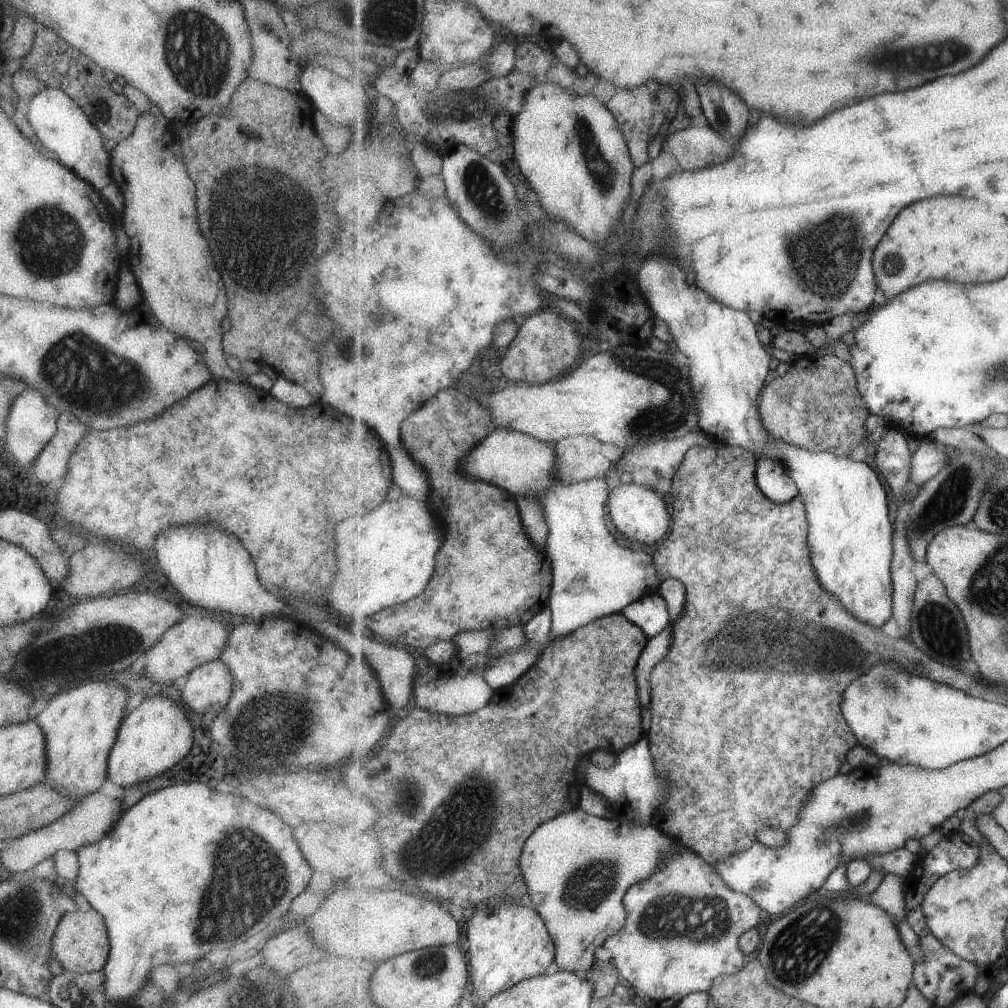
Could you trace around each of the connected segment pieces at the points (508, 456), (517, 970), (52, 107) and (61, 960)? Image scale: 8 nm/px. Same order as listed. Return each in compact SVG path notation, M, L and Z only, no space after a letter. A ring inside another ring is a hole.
M499 428L481 441L459 467L469 478L505 488L513 492L513 496L537 498L551 530L547 541L547 554L553 566L551 636L546 640L547 644L539 645L527 638L522 626L501 629L489 652L490 660L501 658L509 652L519 652L519 648L524 649L525 656L540 657L555 640L569 636L599 617L619 614L635 600L658 591L662 584L657 576L653 555L623 548L613 532L609 532L605 506L608 506L610 492L605 479L593 478L573 484L557 480L556 454L555 443L543 442L537 435L533 438L533 435L529 436L529 431Z
M529 900L521 905L493 901L476 907L466 930L474 999L484 1003L523 980L546 975L555 968L555 941L544 918Z
M40 86L38 93L29 101L21 104L22 113L33 128L33 132L41 146L57 156L57 162L69 168L75 176L85 180L87 184L99 191L103 186L113 183L109 172L108 153L103 147L103 138L93 122L85 116L84 110L76 102L67 98L62 90Z
M93 909L64 912L51 940L51 953L65 971L86 973L101 970L109 956L109 940L101 915Z

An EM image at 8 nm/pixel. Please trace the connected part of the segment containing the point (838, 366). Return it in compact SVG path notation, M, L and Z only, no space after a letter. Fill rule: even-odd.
M831 352L800 356L791 364L791 370L787 374L774 378L764 388L759 412L765 428L773 438L779 438L793 446L801 446L809 452L832 452L849 458L853 450L861 448L863 440L867 440L865 422L872 414L858 388L852 364Z

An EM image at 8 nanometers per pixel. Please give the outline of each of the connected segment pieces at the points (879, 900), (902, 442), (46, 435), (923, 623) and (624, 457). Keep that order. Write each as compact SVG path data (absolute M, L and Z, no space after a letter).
M889 873L884 878L879 888L867 897L867 900L884 908L889 914L894 917L897 922L903 922L907 918L907 904L905 904L905 881L906 876L898 876Z
M887 427L883 438L876 442L875 461L878 470L888 481L897 506L908 508L908 501L903 496L903 488L911 478L913 455L907 442L906 434L897 428Z
M26 388L11 402L7 418L5 418L5 456L10 463L21 467L26 472L31 472L31 464L37 454L43 450L43 446L51 440L56 428L57 418L60 412L53 408L39 390Z
M934 572L927 575L919 584L916 590L915 606L912 620L911 641L917 645L919 650L929 654L933 660L941 660L947 666L961 666L972 657L969 640L969 630L965 624L965 618L961 608L951 600L945 583Z
M693 429L687 436L683 436L681 440L651 440L649 446L637 446L637 448L623 448L623 454L619 455L619 459L615 462L615 470L619 473L629 472L633 476L635 484L645 485L657 489L660 493L666 494L672 492L673 479L677 471L681 468L681 464L688 450L694 446L701 445L709 448L710 446L721 447L721 443L713 442L705 432Z

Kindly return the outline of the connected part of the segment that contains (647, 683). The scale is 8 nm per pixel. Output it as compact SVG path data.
M669 624L655 636L649 639L643 654L640 656L636 666L637 686L639 689L639 698L644 708L649 708L652 701L652 680L653 669L669 654L673 644L673 626Z

